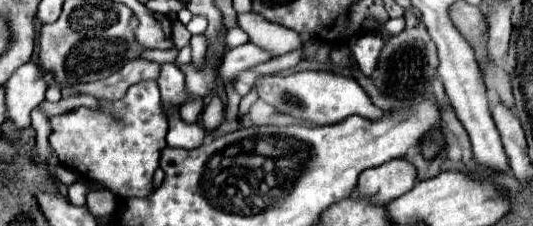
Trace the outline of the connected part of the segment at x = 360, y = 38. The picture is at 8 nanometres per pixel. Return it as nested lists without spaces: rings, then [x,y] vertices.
[[[378,33],[354,35],[350,39],[350,49],[352,49],[352,57],[358,63],[358,69],[366,77],[370,77],[376,69],[376,63],[378,63],[378,55],[382,49],[382,37]]]

